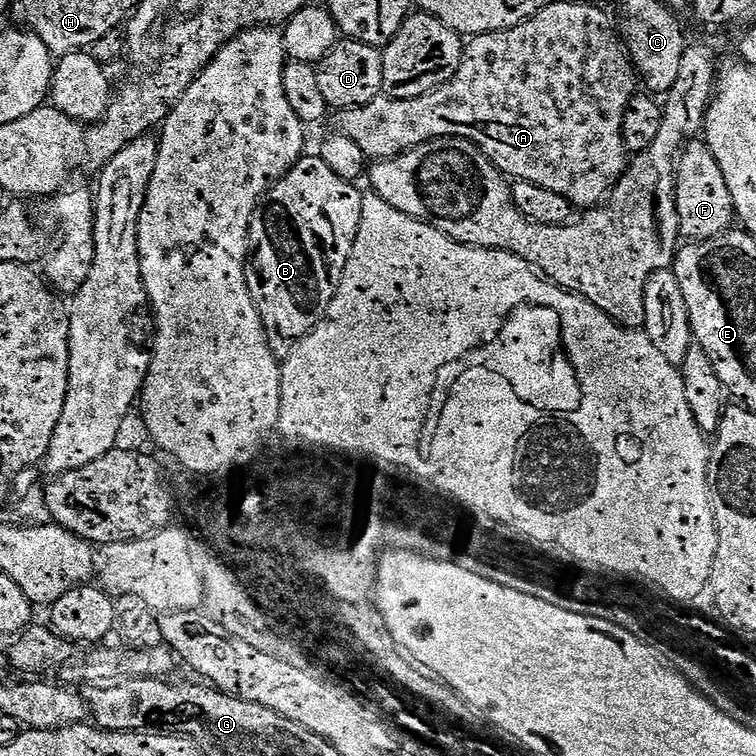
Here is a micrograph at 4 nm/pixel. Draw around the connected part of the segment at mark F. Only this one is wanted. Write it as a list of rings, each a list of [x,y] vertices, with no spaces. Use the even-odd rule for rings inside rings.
[[[697,138],[684,145],[684,151],[680,153],[676,165],[676,201],[678,202],[678,222],[680,223],[680,235],[685,241],[713,240],[724,232],[733,231],[737,223],[734,198],[730,198],[730,186],[726,186],[726,177],[714,158],[714,154],[708,149],[703,139]]]

